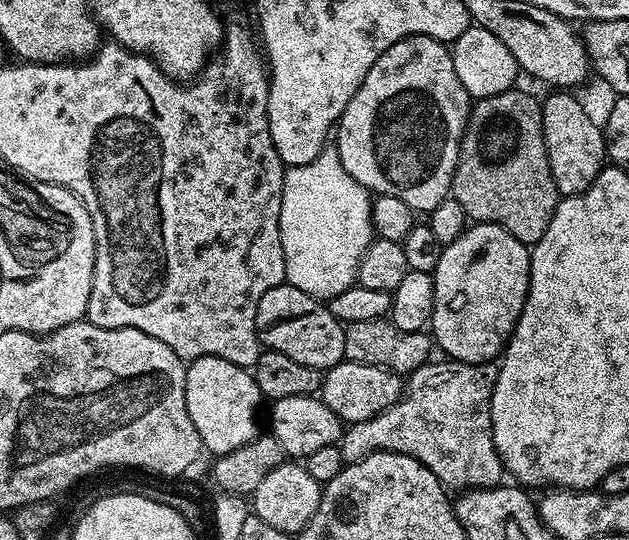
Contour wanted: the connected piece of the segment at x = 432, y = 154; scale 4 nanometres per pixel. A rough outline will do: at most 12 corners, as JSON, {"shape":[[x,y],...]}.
{"shape":[[404,37],[334,130],[342,167],[427,215],[470,98],[445,42]]}

